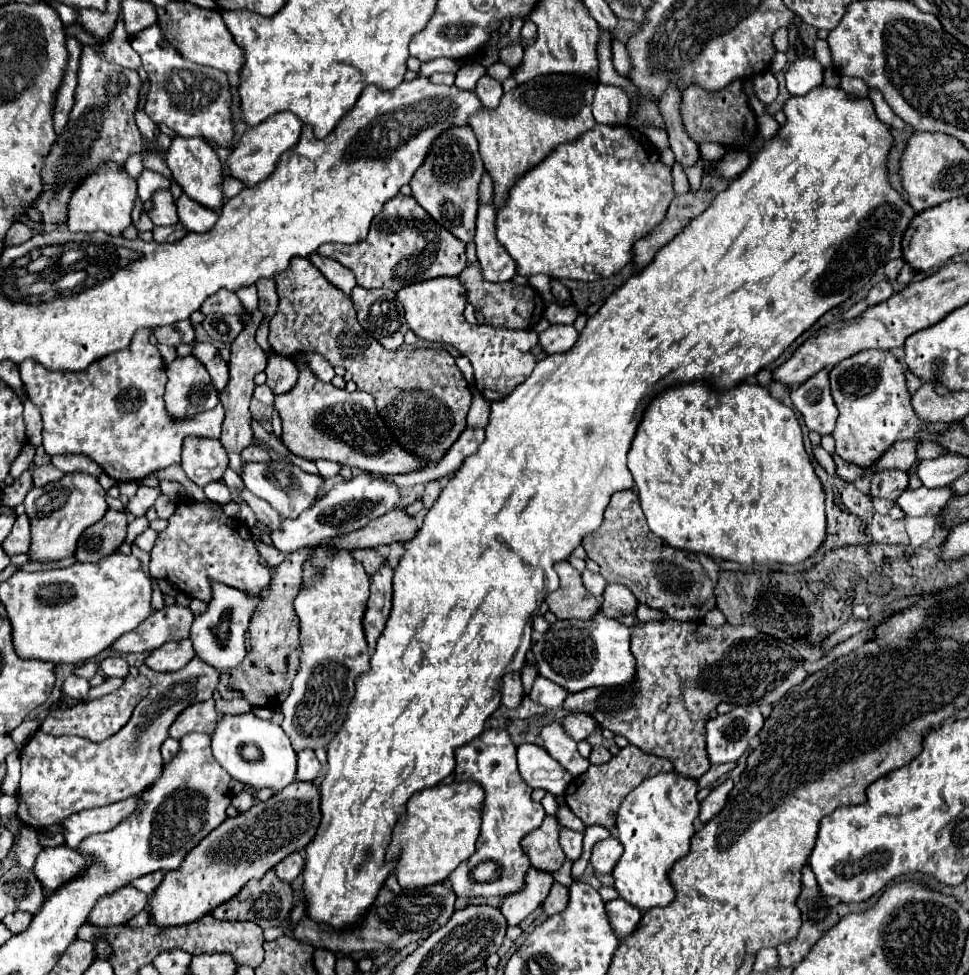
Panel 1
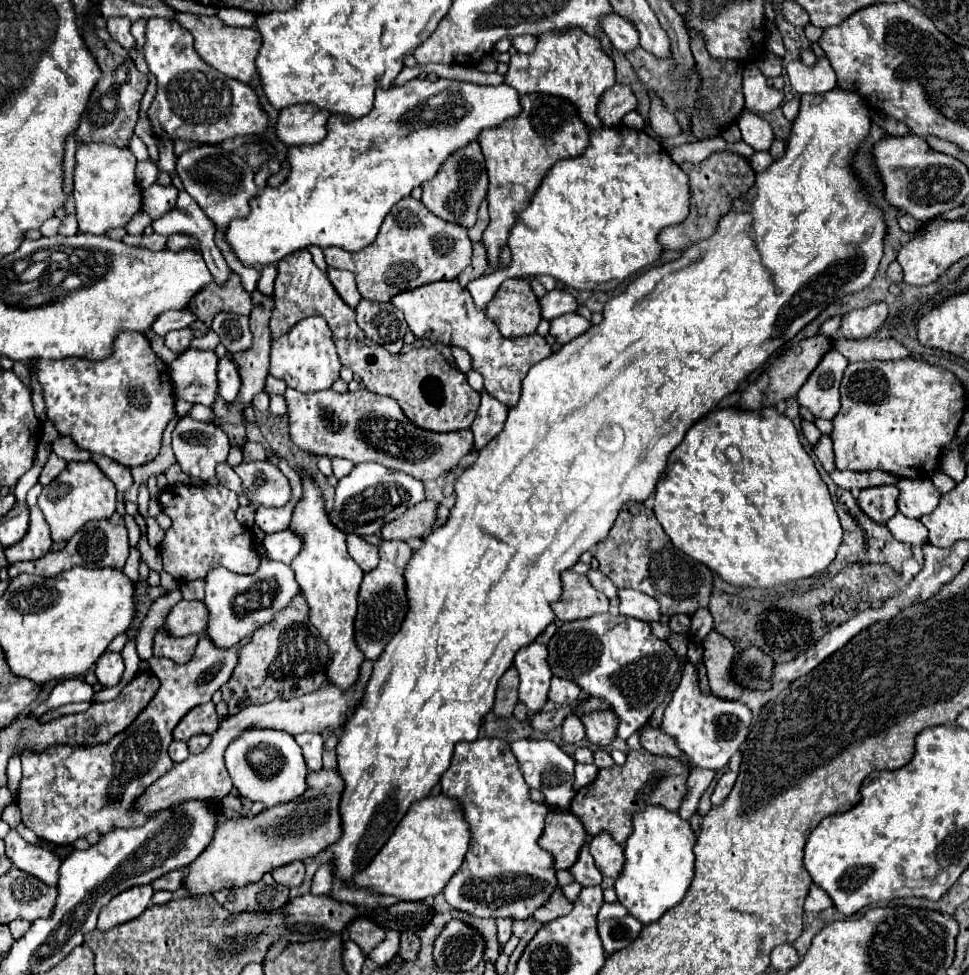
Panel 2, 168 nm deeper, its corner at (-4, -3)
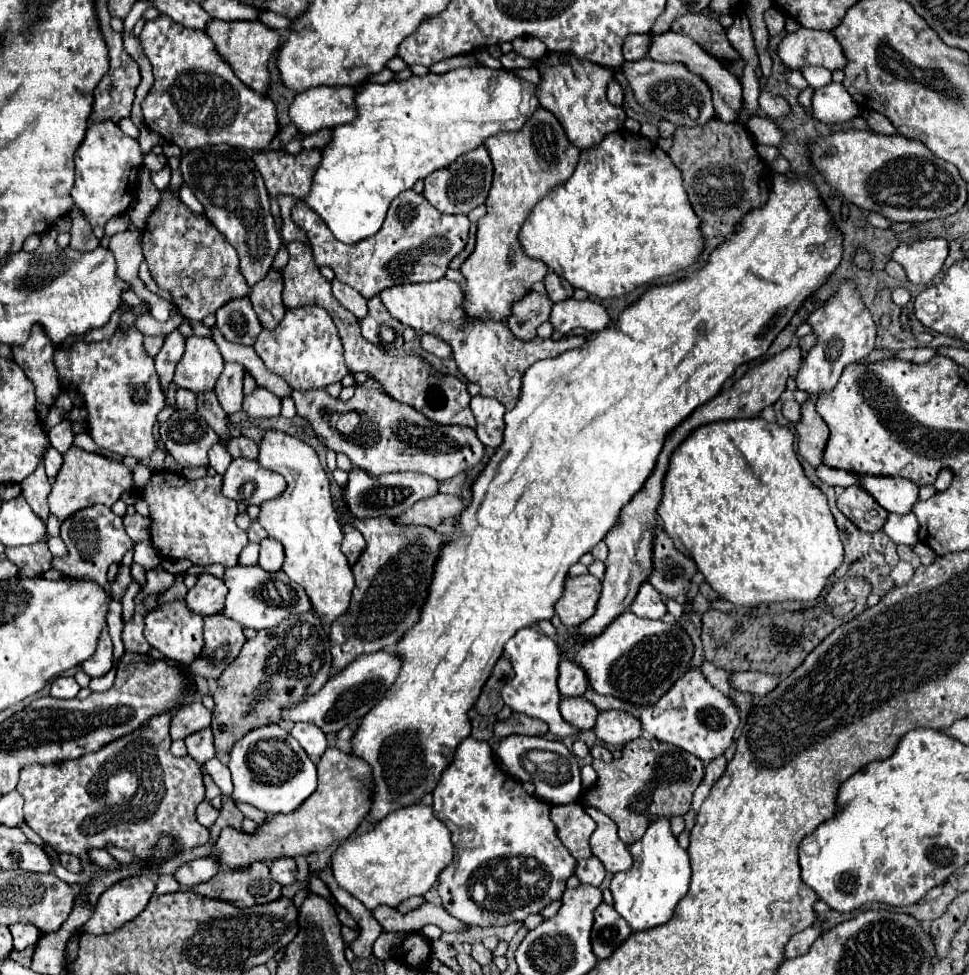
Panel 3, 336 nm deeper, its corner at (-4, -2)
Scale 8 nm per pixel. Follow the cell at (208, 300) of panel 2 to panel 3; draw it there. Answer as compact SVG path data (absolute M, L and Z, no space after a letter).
M168 187L160 191L160 201L148 215L148 223L142 229L142 251L156 285L172 293L181 313L188 319L202 321L208 313L214 313L230 299L246 297L250 293L246 279L240 273L234 247L224 239L224 235L220 235L220 231L216 231L208 217L192 215L192 211L188 211L180 199L172 199L172 195L168 195Z

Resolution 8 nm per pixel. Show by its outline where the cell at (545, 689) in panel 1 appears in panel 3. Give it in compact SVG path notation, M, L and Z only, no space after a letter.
M562 659L558 689L564 697L584 695L584 691L588 689L588 677L584 677L584 669L578 663L572 663L570 659Z

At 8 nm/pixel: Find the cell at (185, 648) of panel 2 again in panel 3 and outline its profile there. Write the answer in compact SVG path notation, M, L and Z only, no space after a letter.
M184 599L180 601L168 601L160 605L156 611L146 615L146 629L144 629L146 641L158 649L164 657L170 657L182 665L190 665L202 651L202 615L196 615L194 611L188 611L184 607Z

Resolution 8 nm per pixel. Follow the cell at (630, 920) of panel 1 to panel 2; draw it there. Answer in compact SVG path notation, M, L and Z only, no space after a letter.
M602 904L598 912L598 932L604 944L604 952L610 956L636 940L642 924L622 904Z

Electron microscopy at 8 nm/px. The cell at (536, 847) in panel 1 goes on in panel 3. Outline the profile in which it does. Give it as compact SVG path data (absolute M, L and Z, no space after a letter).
M566 803L552 807L552 821L556 823L558 837L576 859L592 857L590 835L594 833L596 823L584 811L582 803Z

